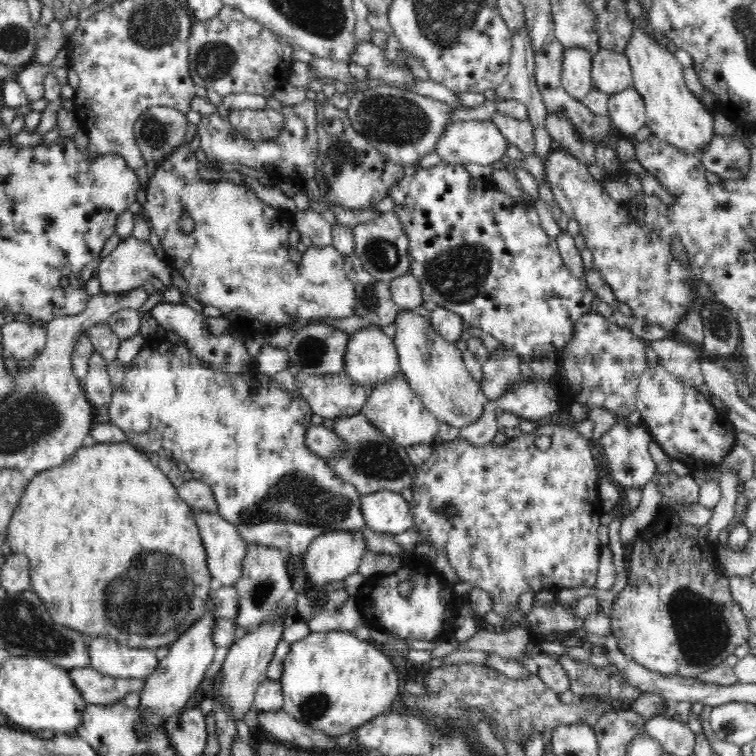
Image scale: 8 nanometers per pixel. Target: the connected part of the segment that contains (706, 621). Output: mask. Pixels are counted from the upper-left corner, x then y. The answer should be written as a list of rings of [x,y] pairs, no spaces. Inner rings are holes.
[[[670,472],[670,474],[660,474],[656,478],[656,483],[658,483],[658,491],[662,495],[662,501],[664,501],[664,507],[660,516],[656,517],[656,520],[652,522],[634,539],[634,546],[632,546],[632,551],[630,555],[630,572],[628,572],[627,585],[620,592],[618,599],[613,602],[613,611],[611,612],[611,632],[614,638],[617,640],[619,650],[624,653],[628,658],[634,659],[638,664],[645,666],[646,668],[659,672],[660,674],[667,675],[678,675],[684,678],[696,679],[699,674],[706,672],[708,669],[716,668],[719,664],[725,663],[726,658],[730,654],[734,654],[737,646],[742,646],[745,642],[752,637],[749,631],[749,620],[743,614],[742,608],[733,600],[731,596],[729,587],[729,577],[723,575],[723,569],[719,563],[719,558],[717,557],[716,547],[717,545],[711,543],[700,536],[699,528],[696,526],[691,526],[686,522],[681,520],[680,516],[676,514],[673,509],[676,504],[682,504],[686,507],[691,507],[693,504],[699,504],[699,483],[693,478],[692,474],[687,476],[678,476],[675,472]]]

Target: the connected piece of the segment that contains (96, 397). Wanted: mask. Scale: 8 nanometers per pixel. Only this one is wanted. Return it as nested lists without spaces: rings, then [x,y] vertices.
[[[94,350],[89,360],[89,369],[83,380],[88,402],[95,407],[109,406],[114,387],[106,370],[108,361]]]

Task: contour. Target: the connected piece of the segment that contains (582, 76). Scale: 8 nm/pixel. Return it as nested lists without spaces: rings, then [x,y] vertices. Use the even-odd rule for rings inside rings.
[[[580,47],[566,49],[563,55],[561,85],[576,100],[582,100],[593,89],[591,67],[593,53]]]

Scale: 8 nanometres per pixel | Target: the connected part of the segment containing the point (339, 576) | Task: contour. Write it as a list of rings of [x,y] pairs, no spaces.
[[[337,531],[315,539],[304,553],[307,580],[322,589],[322,586],[343,580],[357,572],[366,554],[363,532]]]

